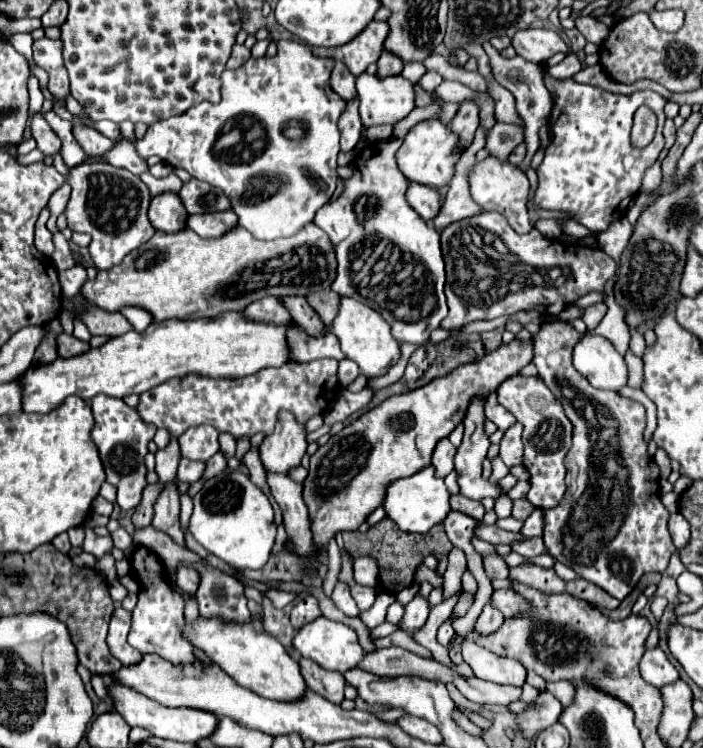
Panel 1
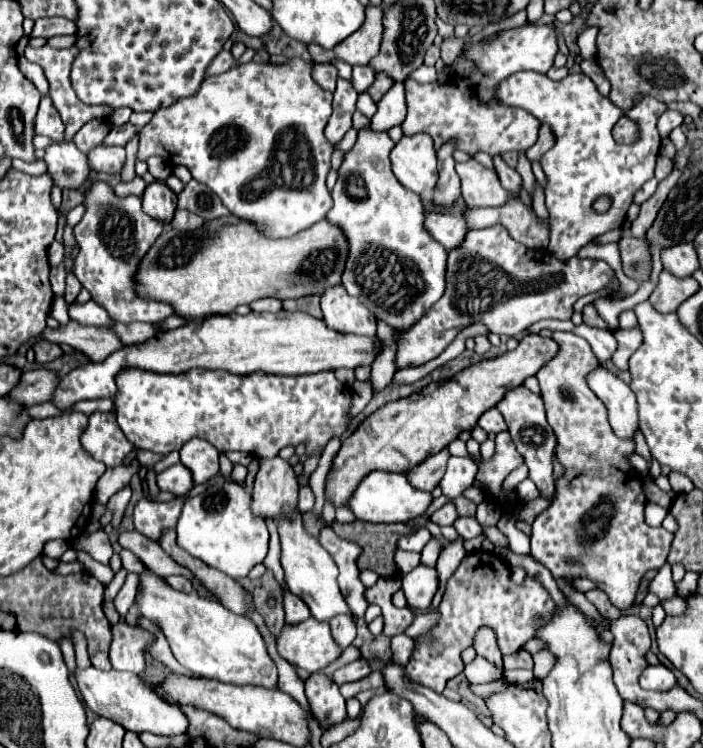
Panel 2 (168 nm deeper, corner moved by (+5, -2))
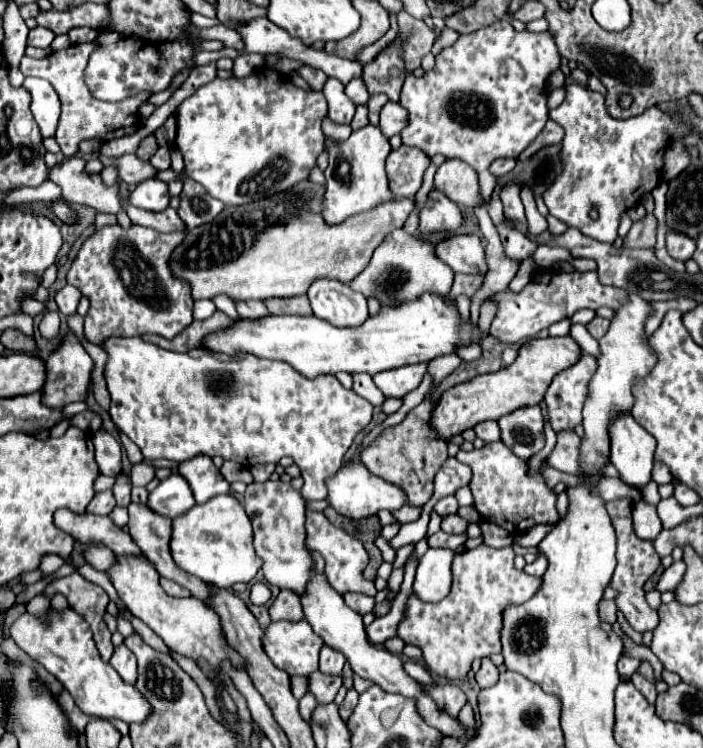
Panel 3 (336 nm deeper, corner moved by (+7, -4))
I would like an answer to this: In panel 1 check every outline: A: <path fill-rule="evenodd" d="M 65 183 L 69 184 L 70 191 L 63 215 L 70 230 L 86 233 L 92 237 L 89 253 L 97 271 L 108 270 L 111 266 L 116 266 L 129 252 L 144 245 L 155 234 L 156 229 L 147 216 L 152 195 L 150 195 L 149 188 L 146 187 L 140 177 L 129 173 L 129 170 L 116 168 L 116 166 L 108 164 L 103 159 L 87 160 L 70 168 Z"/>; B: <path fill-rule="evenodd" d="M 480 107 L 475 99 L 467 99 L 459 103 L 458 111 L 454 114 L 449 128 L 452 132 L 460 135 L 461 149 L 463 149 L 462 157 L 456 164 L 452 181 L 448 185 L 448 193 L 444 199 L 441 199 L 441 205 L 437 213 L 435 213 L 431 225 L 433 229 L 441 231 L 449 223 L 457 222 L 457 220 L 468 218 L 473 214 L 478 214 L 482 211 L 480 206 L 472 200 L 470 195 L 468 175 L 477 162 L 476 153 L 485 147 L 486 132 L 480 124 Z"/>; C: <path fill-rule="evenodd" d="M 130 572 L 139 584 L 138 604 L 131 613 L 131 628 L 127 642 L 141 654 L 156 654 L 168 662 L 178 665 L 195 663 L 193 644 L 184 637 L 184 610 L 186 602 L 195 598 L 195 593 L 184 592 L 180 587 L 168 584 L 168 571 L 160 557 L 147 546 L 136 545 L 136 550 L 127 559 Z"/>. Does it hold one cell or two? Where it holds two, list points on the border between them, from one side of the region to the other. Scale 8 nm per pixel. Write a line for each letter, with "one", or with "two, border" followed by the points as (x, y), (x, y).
A: one
B: two, border (480, 124), (475, 129), (472, 140), (463, 149)
C: one

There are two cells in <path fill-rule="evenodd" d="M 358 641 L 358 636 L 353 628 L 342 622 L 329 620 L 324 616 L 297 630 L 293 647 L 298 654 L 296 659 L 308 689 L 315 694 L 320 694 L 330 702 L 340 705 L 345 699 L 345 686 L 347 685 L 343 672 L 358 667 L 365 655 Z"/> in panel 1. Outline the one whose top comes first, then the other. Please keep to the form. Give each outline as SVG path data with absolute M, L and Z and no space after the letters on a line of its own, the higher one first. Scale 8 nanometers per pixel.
M322 616L315 622L297 630L293 647L296 654L310 658L322 668L343 673L358 667L359 662L363 661L365 652L358 641L358 636L353 628L342 622L334 622L334 620Z
M302 655L296 656L296 659L308 689L340 705L345 699L345 686L347 685L343 673L326 670Z

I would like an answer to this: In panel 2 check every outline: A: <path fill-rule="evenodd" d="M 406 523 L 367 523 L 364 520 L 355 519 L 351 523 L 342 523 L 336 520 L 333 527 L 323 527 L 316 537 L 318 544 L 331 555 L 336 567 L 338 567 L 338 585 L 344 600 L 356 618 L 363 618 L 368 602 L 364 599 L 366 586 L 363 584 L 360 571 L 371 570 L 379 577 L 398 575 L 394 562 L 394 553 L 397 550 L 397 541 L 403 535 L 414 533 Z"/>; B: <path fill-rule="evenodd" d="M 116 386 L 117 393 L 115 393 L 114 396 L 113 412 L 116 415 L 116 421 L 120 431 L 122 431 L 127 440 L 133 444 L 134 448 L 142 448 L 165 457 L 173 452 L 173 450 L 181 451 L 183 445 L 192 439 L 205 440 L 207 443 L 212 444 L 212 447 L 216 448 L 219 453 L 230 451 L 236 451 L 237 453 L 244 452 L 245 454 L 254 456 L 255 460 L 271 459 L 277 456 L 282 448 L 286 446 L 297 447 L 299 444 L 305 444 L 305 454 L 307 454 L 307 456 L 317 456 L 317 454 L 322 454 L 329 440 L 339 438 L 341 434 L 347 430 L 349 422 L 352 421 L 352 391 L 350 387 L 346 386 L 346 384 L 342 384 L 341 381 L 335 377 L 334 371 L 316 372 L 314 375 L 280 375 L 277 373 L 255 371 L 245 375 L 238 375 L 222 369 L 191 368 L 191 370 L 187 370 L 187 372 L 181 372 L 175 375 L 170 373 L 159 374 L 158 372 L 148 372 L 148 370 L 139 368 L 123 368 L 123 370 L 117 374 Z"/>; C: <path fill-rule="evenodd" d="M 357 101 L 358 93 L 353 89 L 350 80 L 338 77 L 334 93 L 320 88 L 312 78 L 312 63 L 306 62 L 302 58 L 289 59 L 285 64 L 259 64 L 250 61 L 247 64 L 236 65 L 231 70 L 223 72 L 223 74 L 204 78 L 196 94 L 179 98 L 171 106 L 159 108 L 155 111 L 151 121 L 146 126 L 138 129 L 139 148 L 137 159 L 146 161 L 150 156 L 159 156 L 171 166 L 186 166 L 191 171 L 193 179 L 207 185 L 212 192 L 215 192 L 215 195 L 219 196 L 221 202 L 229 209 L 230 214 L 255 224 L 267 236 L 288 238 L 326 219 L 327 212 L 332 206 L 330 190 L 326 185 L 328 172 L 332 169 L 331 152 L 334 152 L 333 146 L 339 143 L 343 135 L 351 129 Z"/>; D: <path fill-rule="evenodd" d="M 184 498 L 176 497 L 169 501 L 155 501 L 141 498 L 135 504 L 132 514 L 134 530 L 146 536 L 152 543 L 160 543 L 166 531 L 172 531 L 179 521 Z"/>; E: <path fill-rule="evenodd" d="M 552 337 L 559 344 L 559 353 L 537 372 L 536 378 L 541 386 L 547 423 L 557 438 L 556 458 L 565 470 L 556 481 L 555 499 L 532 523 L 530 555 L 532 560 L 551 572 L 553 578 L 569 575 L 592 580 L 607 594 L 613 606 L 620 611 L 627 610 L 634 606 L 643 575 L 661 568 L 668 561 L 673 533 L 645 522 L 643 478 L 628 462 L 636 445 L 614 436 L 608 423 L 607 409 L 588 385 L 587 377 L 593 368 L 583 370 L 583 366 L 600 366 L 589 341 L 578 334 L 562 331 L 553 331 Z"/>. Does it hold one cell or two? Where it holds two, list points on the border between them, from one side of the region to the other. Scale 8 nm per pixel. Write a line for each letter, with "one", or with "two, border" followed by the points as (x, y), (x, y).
A: two, border (332, 528), (338, 535), (353, 540), (361, 548), (361, 554), (357, 558), (360, 570)
B: one
C: two, border (334, 93), (331, 102), (331, 113), (323, 131), (324, 135), (334, 145)
D: one
E: one

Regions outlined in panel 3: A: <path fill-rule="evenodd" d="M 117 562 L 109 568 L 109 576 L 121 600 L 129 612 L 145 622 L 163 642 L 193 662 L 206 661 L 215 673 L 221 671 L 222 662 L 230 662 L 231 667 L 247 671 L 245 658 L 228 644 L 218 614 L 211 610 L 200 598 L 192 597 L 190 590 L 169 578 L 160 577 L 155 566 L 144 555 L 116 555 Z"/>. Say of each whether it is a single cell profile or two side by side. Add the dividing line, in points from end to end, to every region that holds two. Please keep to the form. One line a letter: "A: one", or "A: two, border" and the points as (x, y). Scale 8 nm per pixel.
A: two, border (160, 577), (160, 586), (166, 593), (179, 597), (191, 596)

